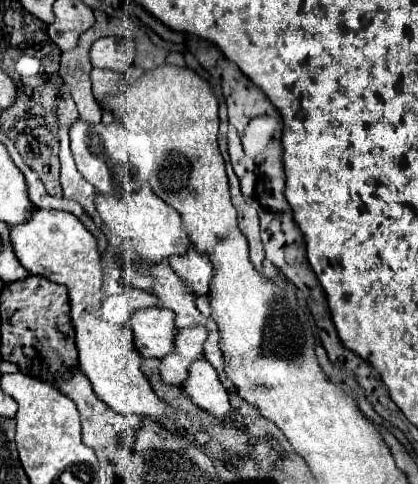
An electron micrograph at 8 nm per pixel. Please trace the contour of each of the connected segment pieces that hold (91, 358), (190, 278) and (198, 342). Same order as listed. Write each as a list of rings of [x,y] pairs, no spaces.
[[[33,209],[29,219],[9,227],[9,239],[19,263],[29,271],[65,285],[71,303],[71,325],[75,329],[75,347],[79,353],[79,371],[91,381],[95,395],[117,413],[137,413],[161,421],[173,413],[151,389],[141,373],[141,355],[133,345],[133,335],[125,325],[111,325],[101,317],[101,257],[95,237],[85,225],[67,211]]]
[[[189,249],[181,257],[171,257],[169,265],[171,269],[175,269],[175,273],[179,273],[179,277],[183,277],[183,283],[187,285],[187,289],[191,289],[191,293],[207,295],[209,281],[213,277],[213,265],[207,255]]]
[[[205,327],[179,329],[175,335],[173,353],[161,359],[161,379],[169,385],[181,385],[187,377],[187,367],[191,361],[203,355],[203,341],[207,339]]]

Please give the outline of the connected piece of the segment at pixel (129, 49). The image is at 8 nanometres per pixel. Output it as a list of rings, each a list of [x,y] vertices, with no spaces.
[[[103,37],[91,45],[91,65],[123,73],[133,63],[133,43],[129,37]]]

